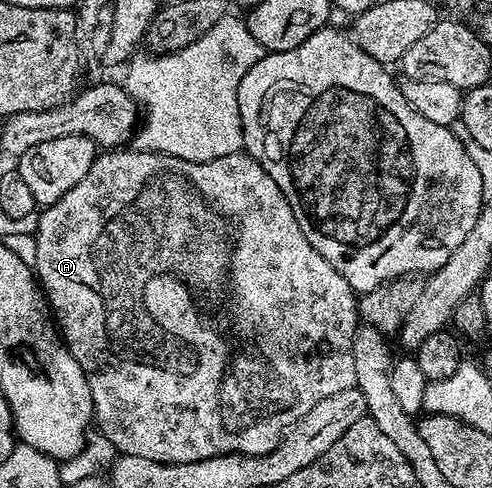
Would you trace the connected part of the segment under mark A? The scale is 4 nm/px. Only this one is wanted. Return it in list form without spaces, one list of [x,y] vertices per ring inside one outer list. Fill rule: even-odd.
[[[107,149],[94,159],[92,168],[88,168],[88,176],[84,176],[84,180],[80,180],[80,184],[76,184],[76,188],[68,188],[68,192],[64,192],[64,196],[60,196],[60,200],[56,200],[56,204],[45,207],[38,214],[38,227],[35,228],[33,236],[36,242],[36,262],[32,269],[45,293],[47,302],[50,304],[52,317],[62,335],[63,342],[72,352],[72,356],[76,356],[76,360],[88,380],[88,388],[92,392],[94,422],[97,429],[98,426],[102,429],[103,436],[115,446],[115,451],[118,454],[144,456],[144,460],[152,460],[153,462],[203,462],[221,454],[267,454],[272,452],[272,448],[276,448],[276,444],[280,444],[280,440],[286,435],[287,430],[292,429],[304,416],[308,416],[308,412],[312,412],[312,408],[316,408],[316,404],[320,404],[320,400],[328,400],[328,396],[336,396],[336,392],[353,390],[357,387],[354,337],[360,325],[358,298],[353,288],[348,284],[348,280],[344,280],[344,276],[340,276],[340,272],[336,272],[336,268],[332,268],[332,264],[328,264],[328,260],[324,260],[324,256],[320,256],[320,252],[316,252],[316,248],[312,248],[312,244],[308,244],[308,236],[304,236],[304,232],[300,232],[300,224],[296,220],[288,200],[284,196],[284,192],[280,192],[280,184],[276,184],[276,180],[272,180],[272,176],[268,176],[268,172],[262,167],[262,164],[250,154],[239,152],[220,156],[216,160],[208,160],[207,162],[193,162],[192,160],[180,160],[176,156],[157,154],[154,150]]]

